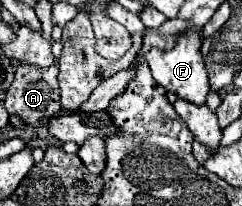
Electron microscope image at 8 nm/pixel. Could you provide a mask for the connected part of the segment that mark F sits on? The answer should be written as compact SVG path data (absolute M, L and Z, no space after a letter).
M188 30L184 36L180 36L176 40L176 46L172 50L156 50L152 48L146 56L146 62L152 70L154 80L164 86L168 92L176 94L182 100L188 100L196 106L202 106L206 102L206 96L210 92L208 86L208 74L204 68L204 60L200 54L200 44L202 44L202 36L198 30Z

